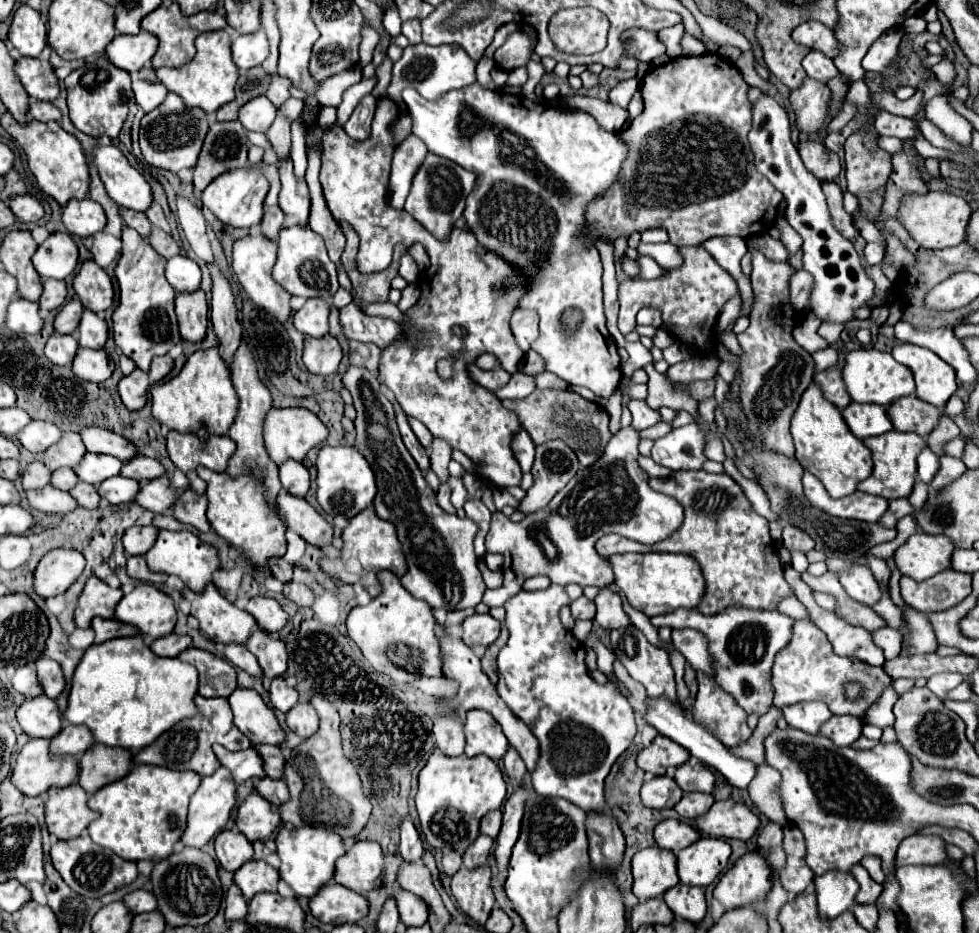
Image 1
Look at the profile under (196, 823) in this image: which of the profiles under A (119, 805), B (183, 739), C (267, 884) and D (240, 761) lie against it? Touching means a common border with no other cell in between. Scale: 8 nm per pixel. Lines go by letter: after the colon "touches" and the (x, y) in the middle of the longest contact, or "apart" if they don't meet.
A: touches (187, 808)
B: touches (211, 773)
C: apart
D: touches (230, 773)

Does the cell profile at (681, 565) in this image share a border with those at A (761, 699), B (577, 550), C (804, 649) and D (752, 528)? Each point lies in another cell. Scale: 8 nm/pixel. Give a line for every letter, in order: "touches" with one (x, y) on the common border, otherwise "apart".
A: touches (673, 611)
B: touches (611, 569)
C: apart
D: touches (671, 552)

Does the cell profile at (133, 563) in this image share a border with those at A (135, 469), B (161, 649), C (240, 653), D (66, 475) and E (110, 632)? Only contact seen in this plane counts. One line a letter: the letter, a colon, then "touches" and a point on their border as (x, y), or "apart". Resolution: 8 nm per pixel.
A: apart
B: apart
C: apart
D: apart
E: apart

